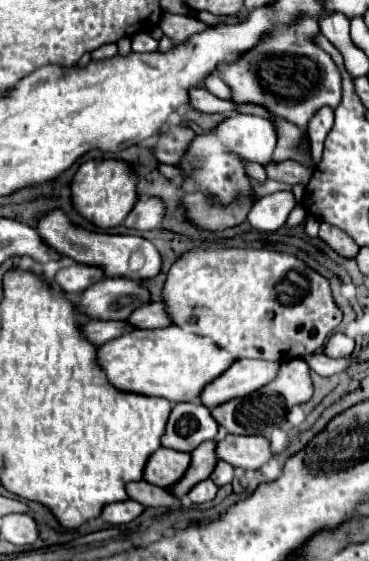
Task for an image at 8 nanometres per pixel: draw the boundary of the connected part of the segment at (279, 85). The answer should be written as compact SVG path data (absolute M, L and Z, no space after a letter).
M306 17L306 21L298 21L294 29L278 29L270 41L258 45L258 49L250 49L238 65L228 65L222 69L220 79L232 89L230 101L236 105L260 105L266 107L274 117L286 119L304 131L302 149L308 151L308 121L322 107L336 109L342 99L342 75L328 53L318 49L310 37L318 33L318 23L314 17Z

